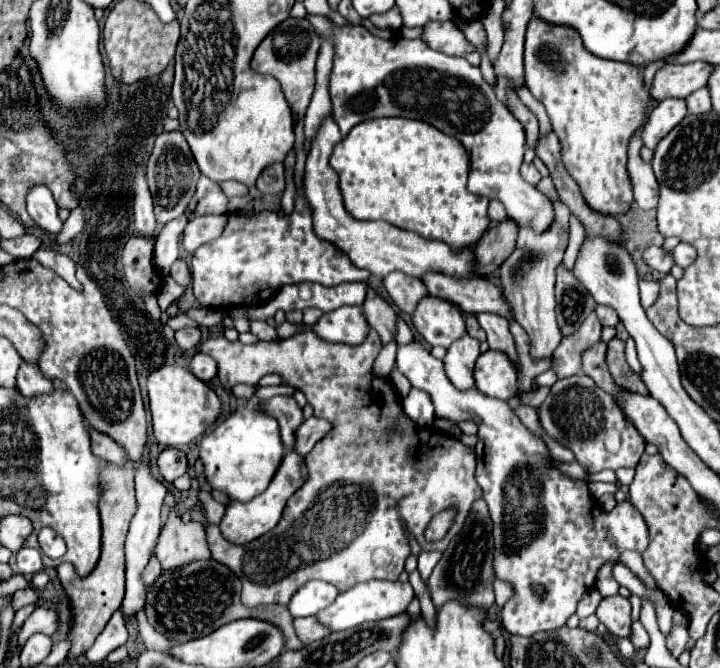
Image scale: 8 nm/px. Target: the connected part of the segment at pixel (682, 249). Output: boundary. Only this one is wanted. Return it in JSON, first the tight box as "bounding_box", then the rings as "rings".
{"bounding_box":[673,243,697,269],"rings":[[[679,243],[675,249],[673,249],[673,259],[679,267],[687,269],[695,259],[697,259],[697,251],[695,247],[691,247],[689,243]]]}

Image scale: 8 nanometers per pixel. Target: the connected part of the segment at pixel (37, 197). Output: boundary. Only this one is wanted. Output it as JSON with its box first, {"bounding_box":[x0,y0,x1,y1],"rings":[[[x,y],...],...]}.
{"bounding_box":[27,185,63,235],"rings":[[[35,185],[27,193],[27,213],[45,231],[57,235],[63,229],[63,221],[57,217],[57,205],[51,191],[45,185]]]}

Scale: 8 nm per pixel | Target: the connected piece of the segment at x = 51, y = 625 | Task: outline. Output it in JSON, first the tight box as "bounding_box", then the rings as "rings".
{"bounding_box":[19,607,59,645],"rings":[[[37,607],[19,631],[19,645],[23,645],[33,633],[55,633],[59,627],[59,615],[53,609]]]}

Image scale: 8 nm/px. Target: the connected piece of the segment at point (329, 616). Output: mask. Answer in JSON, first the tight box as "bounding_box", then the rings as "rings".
{"bounding_box":[315,581,413,633],"rings":[[[367,581],[367,583],[359,583],[359,585],[351,587],[349,591],[341,593],[329,607],[319,611],[315,617],[331,633],[337,633],[337,631],[357,627],[361,623],[381,621],[387,617],[401,615],[407,611],[407,605],[411,603],[411,599],[413,599],[413,587],[409,581],[407,583],[401,583],[401,581]]]}

